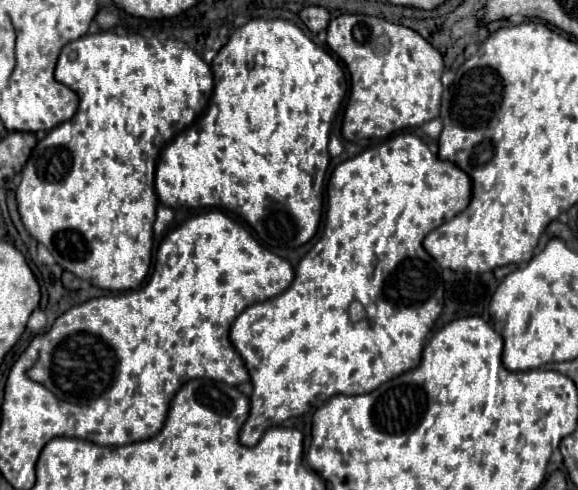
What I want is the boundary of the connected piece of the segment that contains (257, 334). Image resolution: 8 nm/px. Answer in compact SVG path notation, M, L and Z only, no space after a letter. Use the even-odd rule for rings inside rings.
M395 134L389 140L381 142L375 148L365 150L363 154L341 162L327 184L327 214L325 214L325 228L323 234L319 238L319 242L301 258L299 266L295 268L295 280L293 284L279 296L251 304L249 308L245 308L233 322L229 338L233 348L239 352L239 356L245 362L245 368L249 372L251 384L253 384L253 392L251 392L251 412L247 422L243 424L241 432L239 432L239 442L243 446L255 446L257 440L263 436L263 432L269 428L269 424L281 424L283 420L291 418L291 416L301 416L317 406L321 406L325 400L329 400L335 394L347 394L347 396L357 396L357 394L369 394L375 388L379 388L381 384L385 384L387 380L407 372L409 368L415 368L421 362L421 348L425 344L425 338L431 330L431 326L435 324L439 312L441 312L441 304L433 304L433 300L425 300L425 304L417 304L417 308L393 308L393 304L389 304L389 300L385 300L385 296L381 296L381 288L377 288L377 284L373 284L373 272L377 272L377 264L389 264L389 256L393 256L393 252L401 252L401 256L421 256L421 260L425 260L425 248L421 246L421 234L429 234L431 230L439 228L443 222L451 220L453 216L457 216L459 212L463 212L467 208L471 200L471 180L469 176L465 176L465 172L461 172L455 164L443 162L439 160L435 154L429 152L429 148L423 144L421 138L417 138L415 134ZM353 300L359 300L365 310L367 310L367 318L359 320L359 322L351 322L347 316L347 308Z

